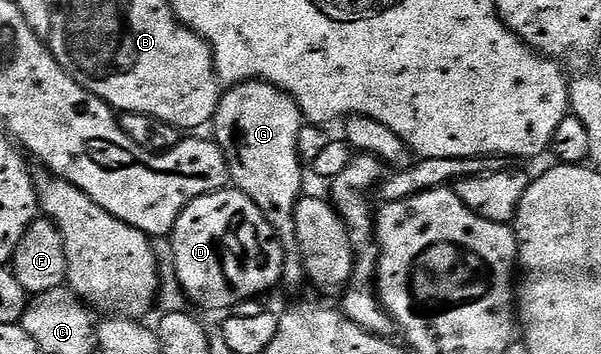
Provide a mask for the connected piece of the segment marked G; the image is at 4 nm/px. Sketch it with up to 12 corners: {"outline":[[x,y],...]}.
{"outline":[[225,89],[214,119],[231,185],[258,204],[289,267],[305,167],[296,99]]}

